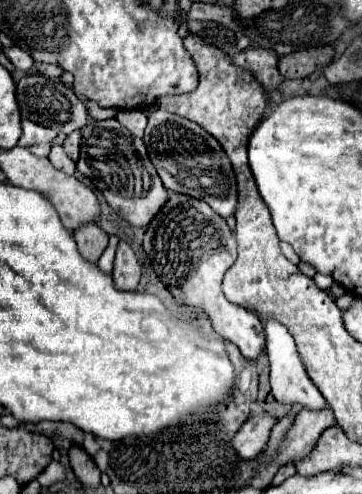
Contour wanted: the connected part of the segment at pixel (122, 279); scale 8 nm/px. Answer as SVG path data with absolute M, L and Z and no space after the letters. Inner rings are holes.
M119 241L115 265L113 265L115 287L119 287L123 291L133 291L133 289L137 289L139 279L141 279L141 265L139 265L131 245L125 241Z

